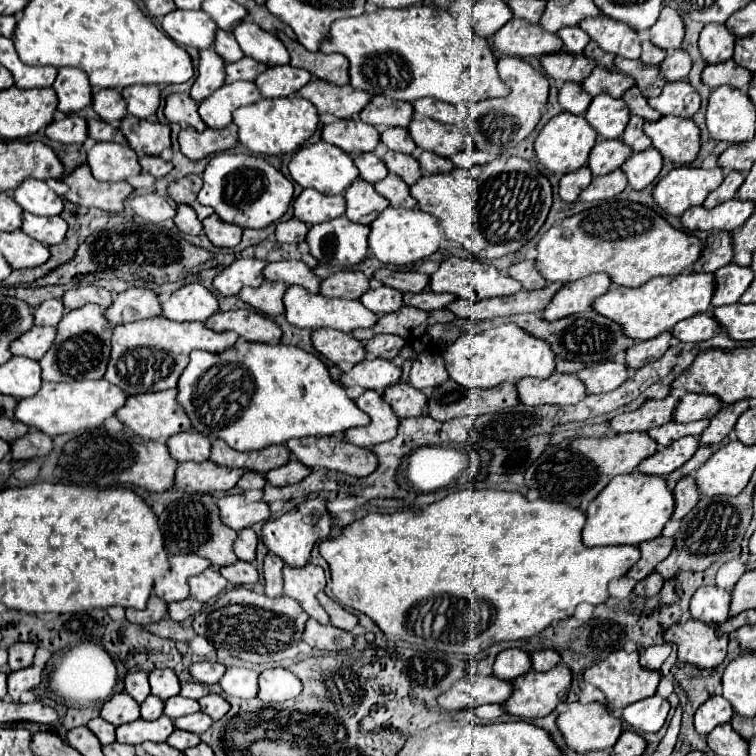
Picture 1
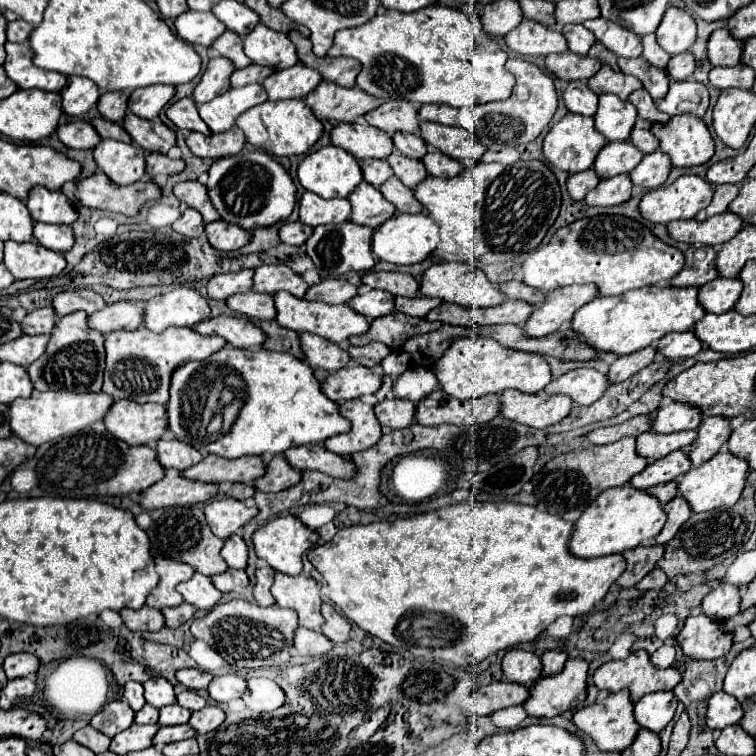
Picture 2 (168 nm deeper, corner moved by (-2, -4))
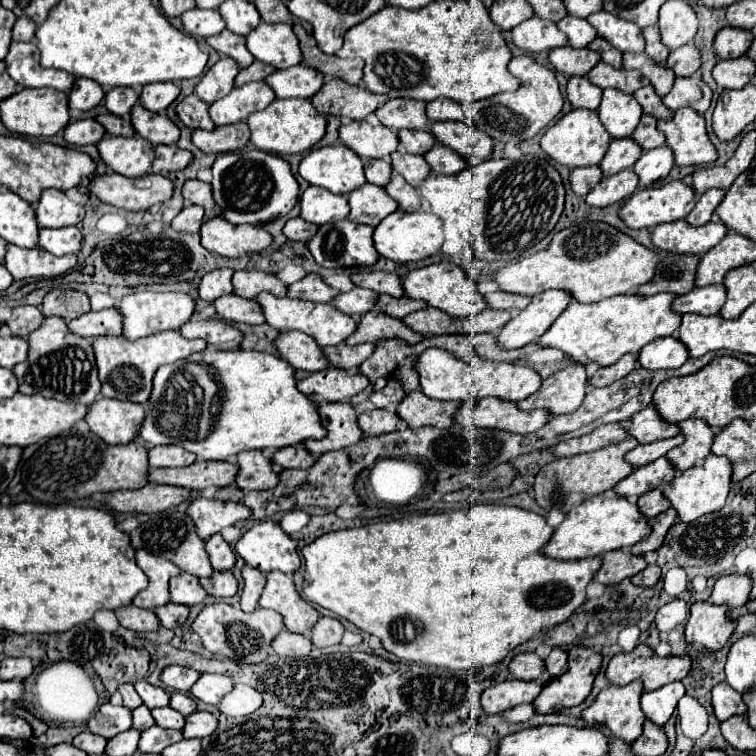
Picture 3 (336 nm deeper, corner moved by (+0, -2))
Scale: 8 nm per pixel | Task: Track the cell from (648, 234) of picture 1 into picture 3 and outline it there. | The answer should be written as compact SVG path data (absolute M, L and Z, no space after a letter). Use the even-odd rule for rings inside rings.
M583 221L553 235L547 249L537 251L517 263L503 267L495 281L503 291L519 295L539 295L547 289L569 291L579 303L593 303L611 295L637 293L637 289L653 279L659 255L617 227L603 221Z

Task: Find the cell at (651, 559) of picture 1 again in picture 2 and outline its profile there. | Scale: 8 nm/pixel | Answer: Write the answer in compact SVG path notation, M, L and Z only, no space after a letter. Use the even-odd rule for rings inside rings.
M651 545L651 547L635 547L621 553L627 561L627 569L621 573L621 577L615 581L619 587L635 587L639 579L643 579L655 563L663 557L663 545Z

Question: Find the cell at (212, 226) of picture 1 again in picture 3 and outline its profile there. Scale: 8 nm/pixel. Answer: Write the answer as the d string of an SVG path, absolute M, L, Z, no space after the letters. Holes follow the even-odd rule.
M219 215L219 217L207 219L201 225L201 245L207 251L213 251L213 253L223 255L223 257L243 257L243 255L253 253L253 251L263 253L271 245L271 235L267 231L263 231L261 225L233 225L225 217Z

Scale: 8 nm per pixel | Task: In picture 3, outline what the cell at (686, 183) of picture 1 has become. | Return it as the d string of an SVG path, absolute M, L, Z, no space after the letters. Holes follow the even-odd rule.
M683 179L641 189L625 201L621 209L621 219L633 227L655 227L659 223L685 219L695 207L695 189Z

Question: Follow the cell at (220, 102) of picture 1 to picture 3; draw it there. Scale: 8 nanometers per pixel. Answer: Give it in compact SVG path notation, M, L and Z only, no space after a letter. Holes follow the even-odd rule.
M249 83L243 87L233 87L229 95L209 105L209 115L215 125L233 125L247 121L253 111L265 109L275 99L271 87L263 83Z

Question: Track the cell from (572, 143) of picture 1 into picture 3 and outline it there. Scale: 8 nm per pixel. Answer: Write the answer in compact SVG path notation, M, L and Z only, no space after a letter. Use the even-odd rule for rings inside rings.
M573 109L573 111L569 111L555 125L551 125L541 137L541 149L553 161L557 161L557 163L561 163L569 169L597 165L603 159L609 143L611 143L611 135L599 123L597 111L591 111L591 109Z

